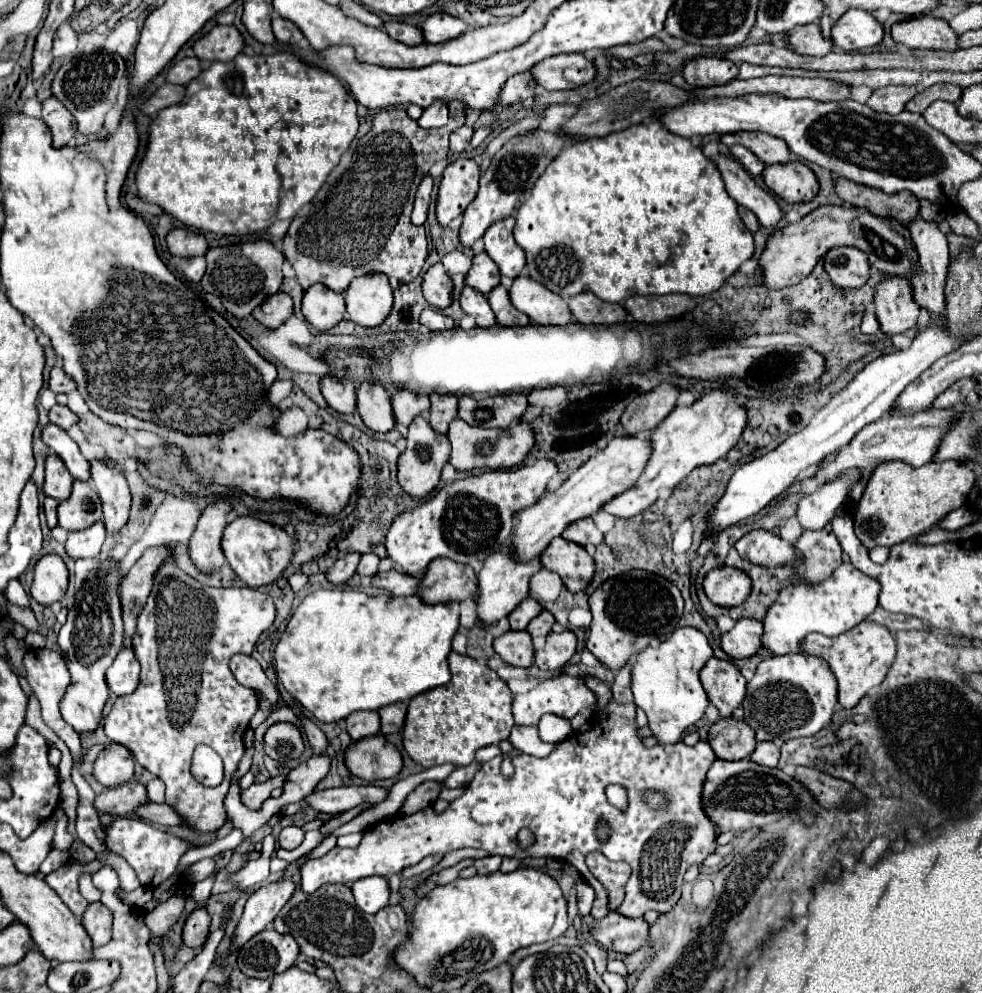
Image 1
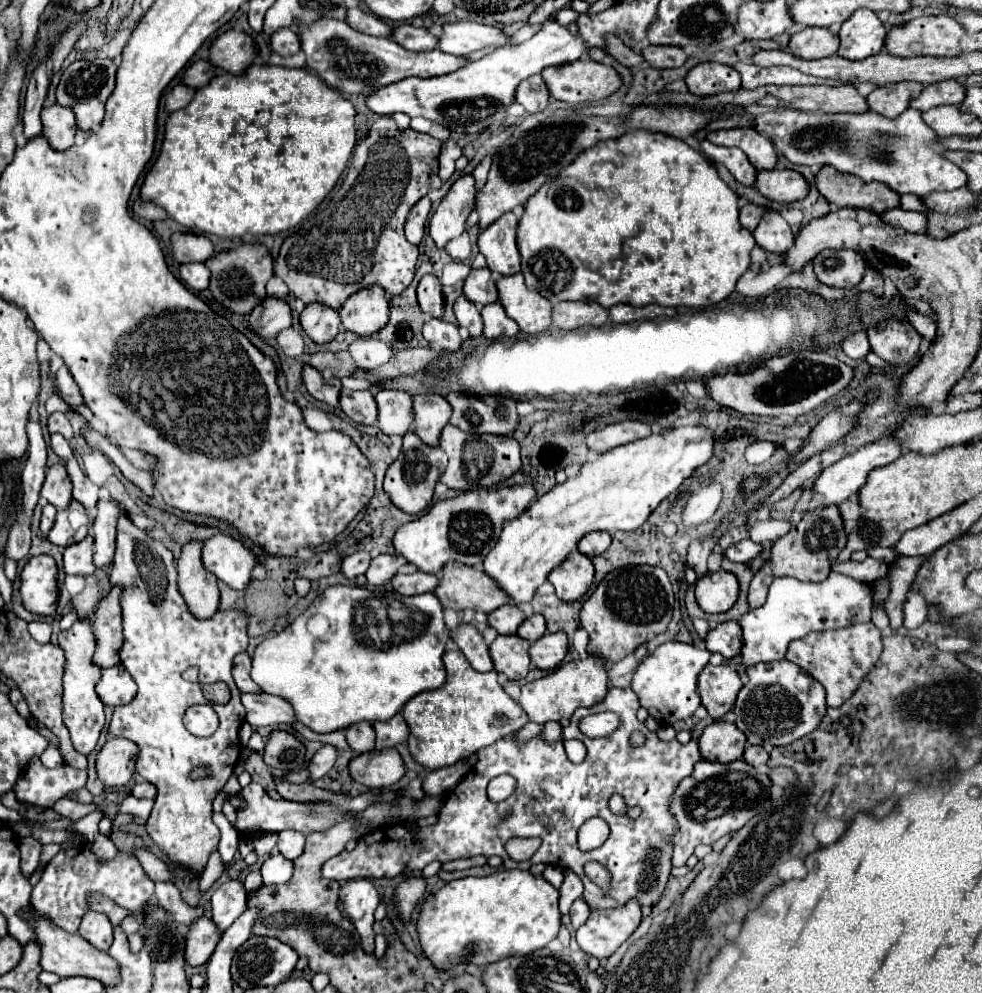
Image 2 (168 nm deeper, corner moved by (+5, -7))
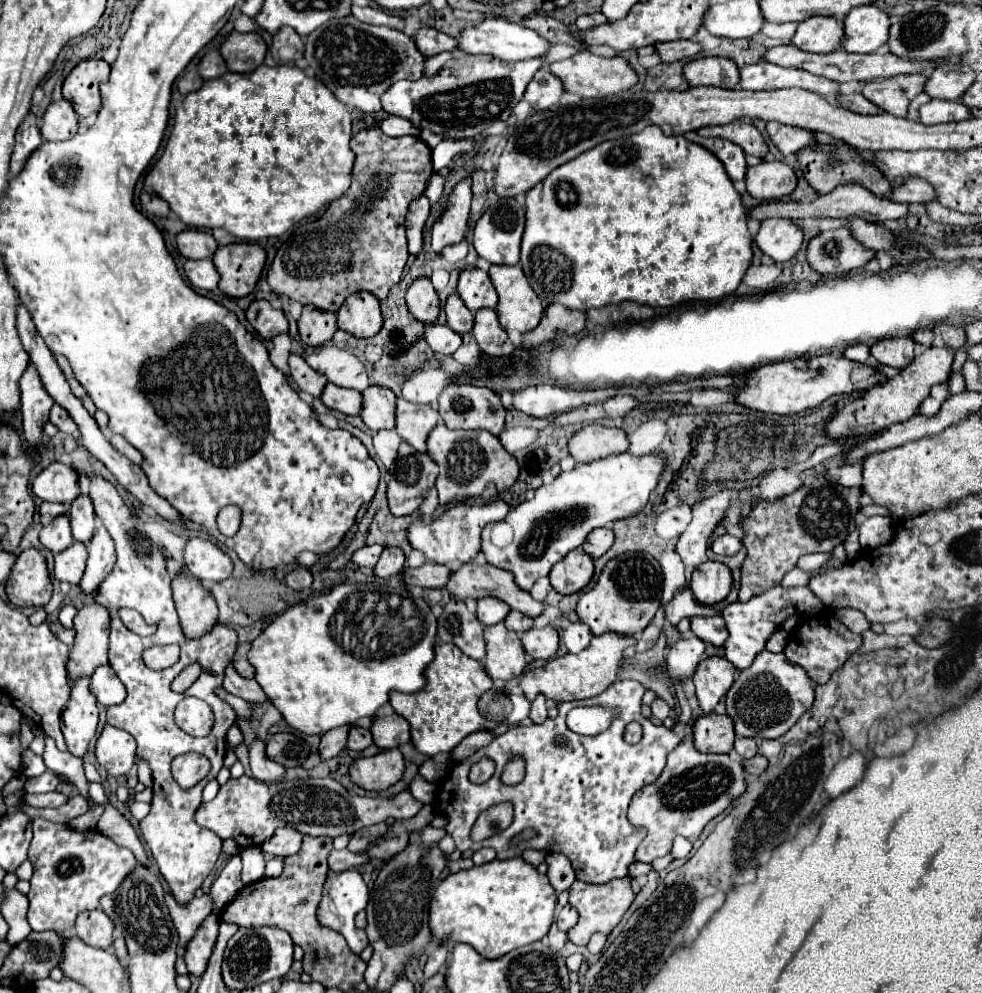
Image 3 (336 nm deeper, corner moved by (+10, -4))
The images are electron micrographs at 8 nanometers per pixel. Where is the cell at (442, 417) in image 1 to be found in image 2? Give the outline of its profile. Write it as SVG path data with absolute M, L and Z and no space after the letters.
M416 395L412 397L414 411L414 433L426 445L438 445L440 431L452 415L450 403L442 395Z

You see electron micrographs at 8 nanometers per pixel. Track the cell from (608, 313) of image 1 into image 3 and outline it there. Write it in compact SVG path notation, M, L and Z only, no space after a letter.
M549 304L539 326L527 334L523 334L523 344L533 348L539 346L559 334L577 334L585 328L587 314L581 310L571 310L563 304Z

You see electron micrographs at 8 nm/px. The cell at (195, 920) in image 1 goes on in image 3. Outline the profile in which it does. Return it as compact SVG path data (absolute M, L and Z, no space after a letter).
M209 914L203 920L203 924L197 928L195 936L189 940L183 956L189 974L201 976L205 972L213 944L217 940L217 928L219 928L219 918L215 914Z

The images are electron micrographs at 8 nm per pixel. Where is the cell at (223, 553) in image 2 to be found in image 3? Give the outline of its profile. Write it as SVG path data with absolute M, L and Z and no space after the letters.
M191 538L185 546L185 568L199 580L223 582L233 574L231 558L213 542Z

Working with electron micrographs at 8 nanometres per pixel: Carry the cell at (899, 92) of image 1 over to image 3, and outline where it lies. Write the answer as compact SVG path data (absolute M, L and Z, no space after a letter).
M905 74L905 76L875 80L865 84L863 94L867 96L867 100L877 104L887 114L905 116L909 102L923 92L925 80L927 78L923 74Z

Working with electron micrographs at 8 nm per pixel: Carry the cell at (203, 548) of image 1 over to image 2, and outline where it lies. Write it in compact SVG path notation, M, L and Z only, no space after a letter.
M190 541L178 559L178 589L196 619L210 619L218 611L218 579L202 565L202 543Z

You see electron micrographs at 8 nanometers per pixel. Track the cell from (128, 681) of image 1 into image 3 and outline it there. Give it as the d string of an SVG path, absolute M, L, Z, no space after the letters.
M99 666L95 670L95 674L91 676L89 688L91 688L91 694L97 698L97 702L103 706L121 704L127 696L123 682L119 680L119 676L109 666Z

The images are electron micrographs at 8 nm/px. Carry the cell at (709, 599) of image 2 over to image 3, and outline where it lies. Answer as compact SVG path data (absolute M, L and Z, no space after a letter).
M707 560L693 572L689 586L699 604L715 606L725 600L731 590L731 572L725 564Z

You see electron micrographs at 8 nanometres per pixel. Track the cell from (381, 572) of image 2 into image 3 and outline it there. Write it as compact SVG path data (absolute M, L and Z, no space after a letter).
M385 548L379 562L373 568L373 574L379 578L389 578L399 574L403 570L403 564L405 564L405 556L401 548Z

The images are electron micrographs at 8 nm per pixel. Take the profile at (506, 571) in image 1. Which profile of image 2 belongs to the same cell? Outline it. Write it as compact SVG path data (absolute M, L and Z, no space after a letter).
M696 425L672 429L662 435L650 435L646 439L638 439L606 451L596 461L584 463L576 477L570 477L564 483L554 485L548 493L536 499L536 503L532 503L518 519L506 521L502 525L502 535L498 539L498 545L494 545L494 549L484 559L484 571L510 595L514 605L532 601L536 589L568 557L568 553L576 549L578 541L586 533L610 531L610 529L622 529L622 531L638 529L648 519L648 515L660 505L660 501L666 499L670 493L674 493L682 485L682 481L686 481L696 467L708 463L710 457L712 457L712 433L706 431L706 427L696 427Z

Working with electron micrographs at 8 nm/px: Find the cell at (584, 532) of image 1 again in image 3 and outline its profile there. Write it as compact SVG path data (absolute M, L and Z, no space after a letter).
M597 528L587 536L587 540L585 540L585 544L581 548L591 558L599 558L611 548L611 544L613 544L613 532L609 528Z

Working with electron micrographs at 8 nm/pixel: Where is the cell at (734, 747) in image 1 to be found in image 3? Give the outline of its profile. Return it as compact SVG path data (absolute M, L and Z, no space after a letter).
M705 714L697 718L693 724L693 744L699 752L717 752L717 754L729 754L735 742L735 728L733 720L723 714Z

